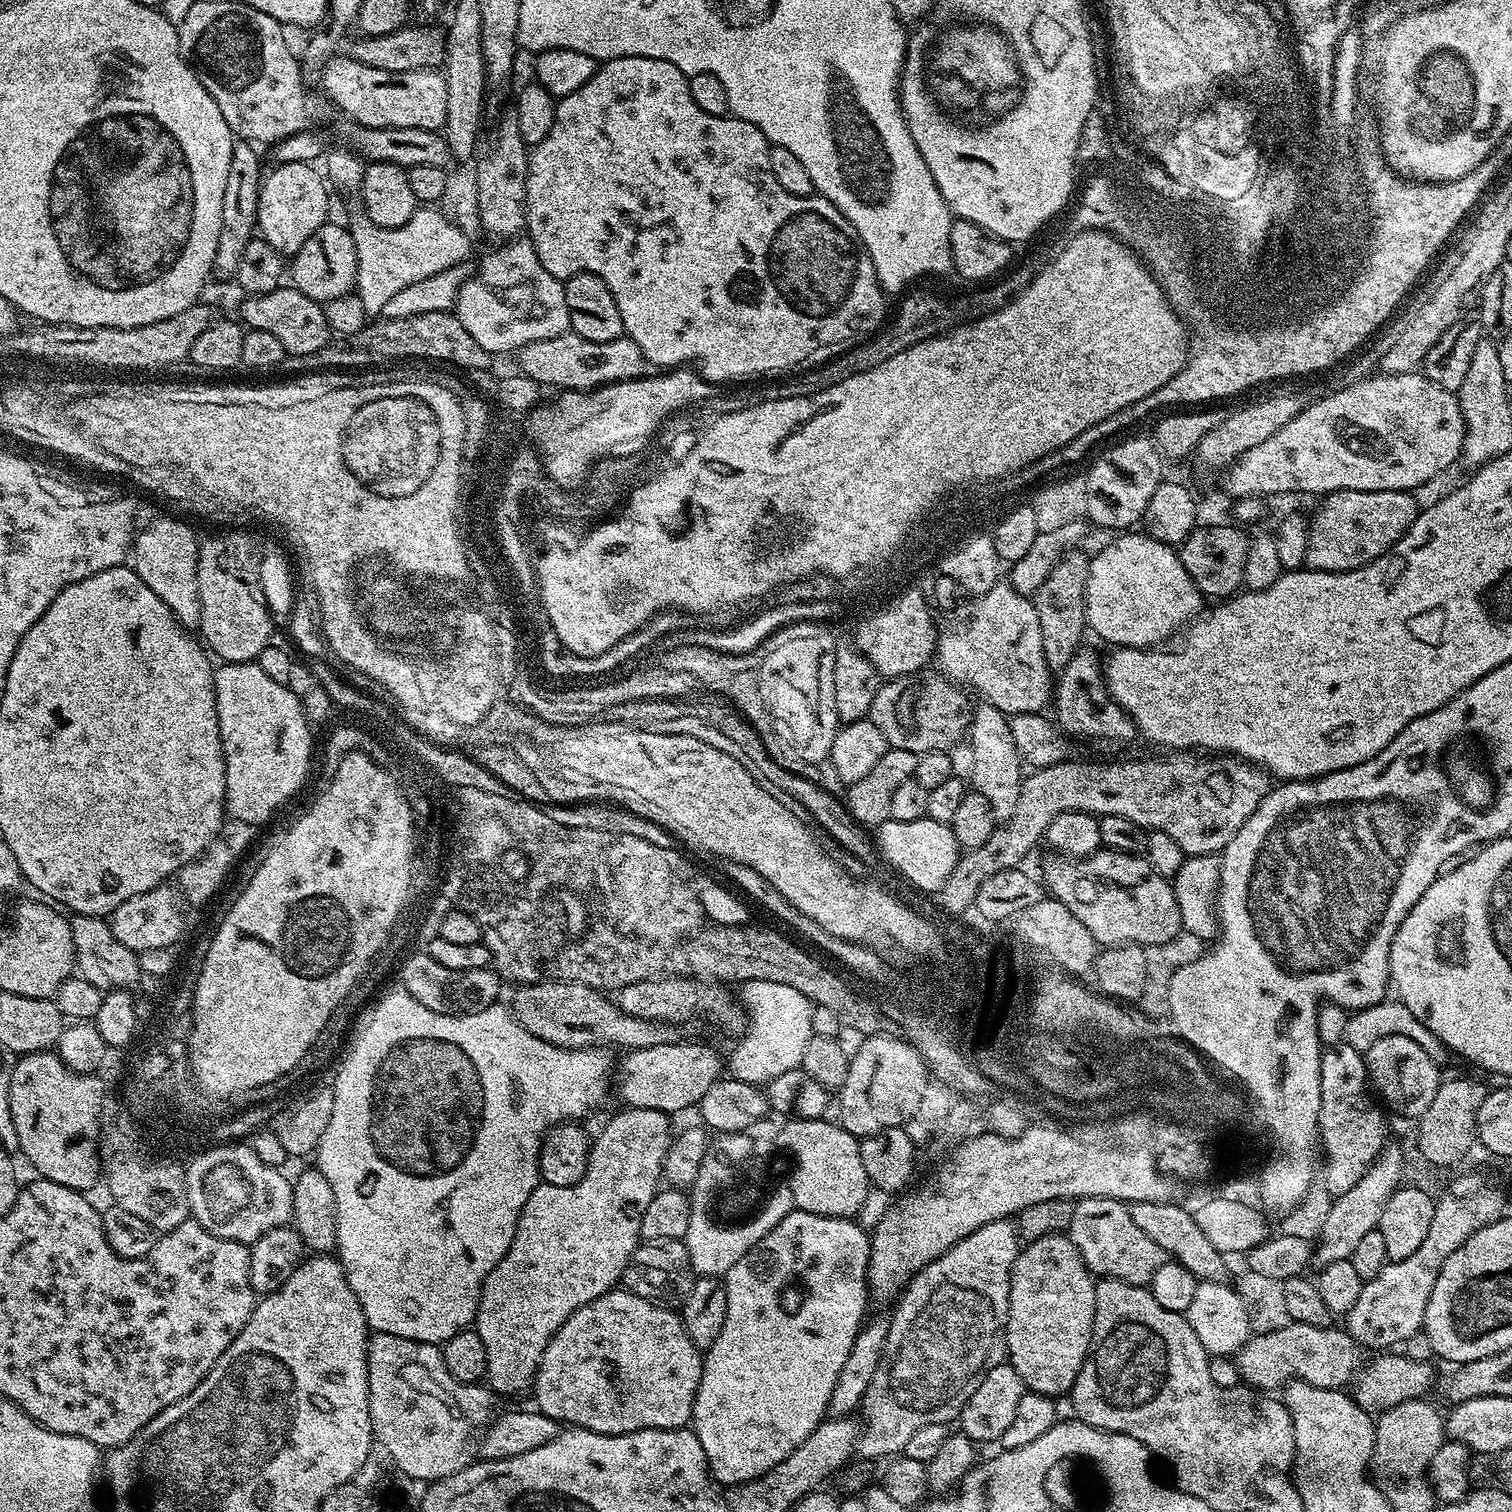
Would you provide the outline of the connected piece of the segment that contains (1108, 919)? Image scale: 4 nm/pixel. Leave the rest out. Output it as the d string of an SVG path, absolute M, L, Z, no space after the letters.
M1097 850L1089 856L1081 856L1075 862L1059 854L1051 857L1044 864L1043 883L1047 891L1090 934L1100 946L1115 946L1117 944L1138 944L1147 946L1152 944L1162 944L1170 942L1182 931L1180 924L1180 914L1178 902L1175 900L1175 890L1165 877L1160 876L1151 868L1147 859L1143 855L1130 852L1113 852L1111 850Z

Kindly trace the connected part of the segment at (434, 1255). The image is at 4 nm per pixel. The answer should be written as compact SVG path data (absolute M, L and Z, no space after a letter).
M396 986L393 992L375 1000L355 1017L351 1025L350 1039L346 1044L348 1053L336 1072L336 1084L331 1085L334 1114L330 1114L330 1126L326 1126L326 1134L322 1134L314 1160L334 1190L338 1214L335 1251L346 1273L346 1282L350 1282L350 1290L354 1290L358 1306L362 1306L369 1329L373 1333L392 1334L442 1346L475 1321L476 1308L480 1305L480 1286L490 1270L502 1262L510 1250L510 1242L514 1242L522 1206L536 1185L541 1183L540 1146L548 1129L565 1122L579 1121L584 1118L580 1116L594 1111L607 1098L614 1076L614 1060L612 1064L612 1056L608 1053L611 1051L604 1046L560 1048L534 1037L507 1007L500 1008L499 1003L465 1016L434 1014L434 1010L426 1010L426 1006L422 1006L422 1002L418 1002L418 998L410 995L403 986Z

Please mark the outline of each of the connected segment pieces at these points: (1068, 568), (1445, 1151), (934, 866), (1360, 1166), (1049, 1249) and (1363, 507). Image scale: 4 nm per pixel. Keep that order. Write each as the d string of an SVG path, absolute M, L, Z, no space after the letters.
M1075 550L1069 551L1046 574L1046 580L1037 590L1034 603L1038 610L1038 622L1042 630L1042 642L1044 643L1044 657L1048 663L1048 669L1054 674L1059 674L1074 658L1076 649L1081 647L1080 640L1086 633L1086 621L1084 619L1084 595L1086 594L1086 582L1088 581L1089 557L1083 556Z
M1445 1079L1434 1096L1434 1102L1418 1120L1420 1125L1420 1152L1432 1164L1444 1168L1447 1164L1456 1164L1477 1143L1476 1119L1486 1095L1476 1080Z
M925 818L914 822L887 820L880 825L874 836L880 856L887 862L889 860L912 883L909 885L913 889L924 894L936 894L943 889L946 878L950 878L962 855L961 846L954 838L951 827L945 821L943 824L940 820L932 819Z
M1343 1042L1335 1047L1329 1047L1320 1057L1320 1122L1318 1125L1318 1140L1322 1145L1322 1160L1324 1156L1324 1184L1332 1191L1333 1197L1346 1194L1350 1186L1366 1174L1366 1170L1380 1155L1385 1144L1389 1143L1388 1124L1384 1116L1372 1105L1370 1097L1370 1081L1365 1064L1365 1057L1358 1050Z
M1067 1234L1043 1236L1025 1243L1012 1267L1008 1321L1006 1322L1007 1363L1022 1378L1028 1392L1036 1392L1051 1398L1071 1393L1074 1382L1088 1358L1092 1346L1095 1314L1095 1286L1093 1273L1089 1272L1078 1246Z
M1398 490L1351 493L1352 521L1349 524L1339 524L1332 512L1314 524L1314 538L1308 542L1307 567L1317 572L1349 572L1377 560L1396 545L1419 514L1421 505L1416 504L1412 496L1415 495L1411 491Z

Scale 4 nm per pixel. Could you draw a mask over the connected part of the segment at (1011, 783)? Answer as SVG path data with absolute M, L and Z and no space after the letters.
M981 701L973 707L968 731L968 743L972 748L972 784L987 801L997 821L1008 820L1018 804L1018 795L1024 777L1023 761L1014 745L1011 721L1009 717L988 701Z

